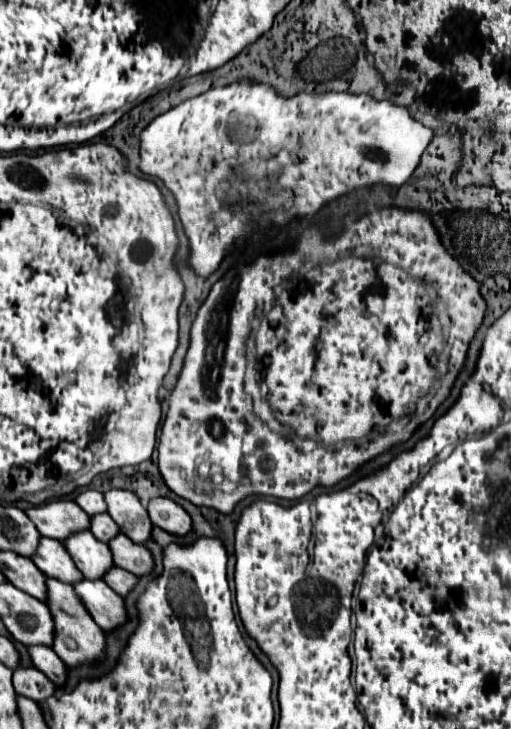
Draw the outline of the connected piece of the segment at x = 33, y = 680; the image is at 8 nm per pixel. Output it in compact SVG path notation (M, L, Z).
M29 667L29 669L15 669L13 673L13 687L19 695L29 697L33 701L45 701L49 697L53 697L55 693L55 685L53 681L49 681L39 669Z

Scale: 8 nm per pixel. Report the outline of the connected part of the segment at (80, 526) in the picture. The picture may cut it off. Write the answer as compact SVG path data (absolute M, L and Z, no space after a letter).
M51 501L29 507L27 515L43 537L57 541L65 541L71 533L87 531L91 527L91 517L75 501Z

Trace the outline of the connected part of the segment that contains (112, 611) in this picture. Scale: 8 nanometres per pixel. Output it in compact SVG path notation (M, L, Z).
M83 579L73 585L93 621L103 631L113 631L127 621L127 607L123 597L119 597L105 581L89 581Z

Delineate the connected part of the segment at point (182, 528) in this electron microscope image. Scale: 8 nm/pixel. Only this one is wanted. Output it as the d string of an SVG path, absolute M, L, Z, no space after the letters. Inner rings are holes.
M159 497L155 501L149 501L147 511L149 511L153 525L165 529L171 535L185 537L193 527L189 513L183 507L179 507L177 503L173 503L171 499Z

